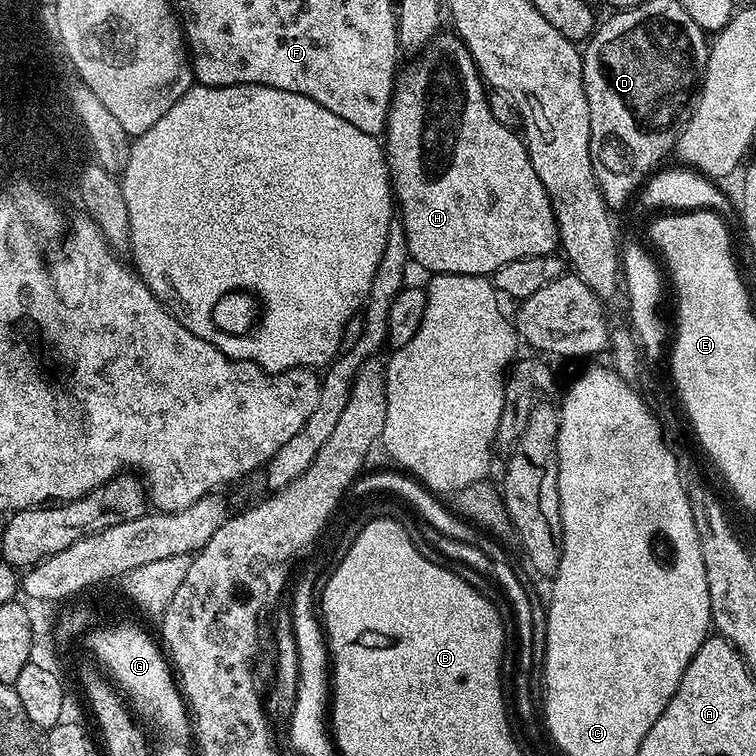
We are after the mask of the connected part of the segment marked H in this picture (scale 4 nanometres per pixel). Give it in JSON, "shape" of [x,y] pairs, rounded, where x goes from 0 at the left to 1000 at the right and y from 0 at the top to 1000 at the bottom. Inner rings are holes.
{"shape":[[[578,45],[573,48],[565,63],[549,75],[544,90],[528,97],[524,102],[524,118],[519,122],[519,138],[513,143],[513,168],[511,171],[511,205],[513,208],[513,230],[519,235],[521,270],[526,276],[526,288],[537,304],[540,336],[566,358],[566,362],[611,362],[612,365],[649,366],[669,347],[680,347],[685,341],[706,341],[708,339],[729,339],[737,332],[741,321],[741,306],[735,298],[735,284],[730,276],[728,262],[712,235],[706,230],[706,220],[698,208],[698,194],[679,171],[664,167],[664,161],[653,157],[646,139],[643,112],[635,103],[630,83],[619,69],[619,62],[602,45]]]}

